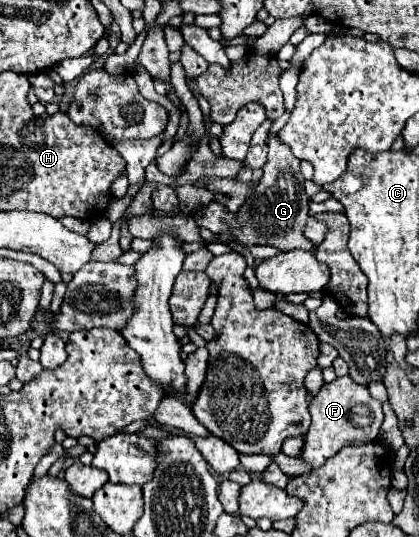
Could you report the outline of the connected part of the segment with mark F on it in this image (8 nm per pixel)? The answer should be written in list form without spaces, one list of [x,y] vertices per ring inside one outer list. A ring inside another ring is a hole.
[[[350,377],[334,379],[326,383],[320,393],[310,403],[312,425],[306,433],[306,443],[302,449],[302,459],[312,467],[322,467],[330,457],[334,457],[344,445],[358,445],[358,441],[374,441],[378,439],[380,425],[384,421],[382,405],[374,399],[366,385],[356,383]]]

